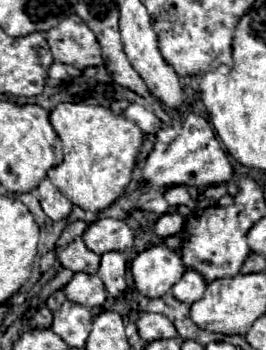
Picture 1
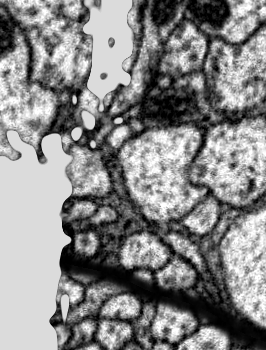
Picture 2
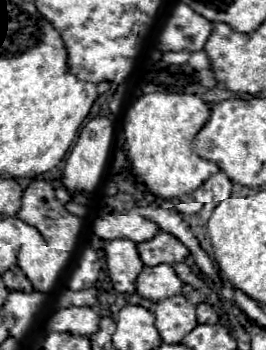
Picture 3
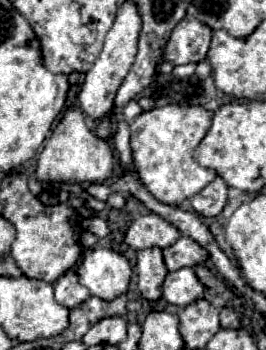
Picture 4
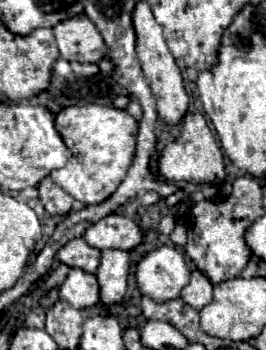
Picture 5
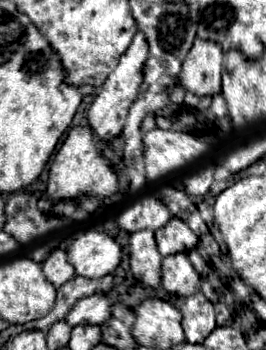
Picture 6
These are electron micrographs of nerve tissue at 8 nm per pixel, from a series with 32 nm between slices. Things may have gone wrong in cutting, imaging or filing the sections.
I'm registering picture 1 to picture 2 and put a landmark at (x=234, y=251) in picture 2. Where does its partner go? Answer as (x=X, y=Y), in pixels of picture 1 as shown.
(x=25, y=234)

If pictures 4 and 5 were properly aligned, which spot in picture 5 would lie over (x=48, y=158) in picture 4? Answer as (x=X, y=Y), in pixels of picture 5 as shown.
(x=215, y=161)

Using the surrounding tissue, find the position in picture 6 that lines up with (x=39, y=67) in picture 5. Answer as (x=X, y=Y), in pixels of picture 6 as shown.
(x=241, y=114)

